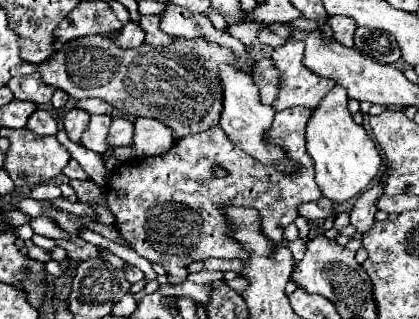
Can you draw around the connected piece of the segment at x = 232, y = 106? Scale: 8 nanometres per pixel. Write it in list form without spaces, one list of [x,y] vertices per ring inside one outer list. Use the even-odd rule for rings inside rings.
[[[220,64],[218,66],[218,76],[220,76],[220,84],[224,88],[224,100],[222,100],[222,114],[220,114],[220,128],[228,134],[228,138],[232,142],[236,142],[242,150],[246,150],[250,156],[254,156],[258,162],[262,164],[274,164],[278,166],[282,172],[294,172],[296,164],[290,162],[286,158],[286,154],[282,152],[282,148],[276,148],[272,144],[266,144],[264,132],[270,128],[268,124],[272,124],[272,118],[276,114],[276,110],[272,106],[264,106],[260,102],[260,92],[254,84],[254,80],[244,74],[238,72],[236,68],[232,68],[230,64]]]

